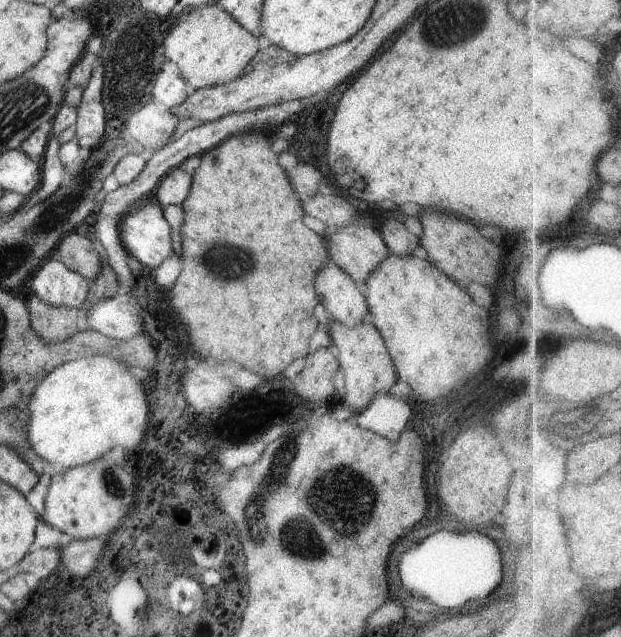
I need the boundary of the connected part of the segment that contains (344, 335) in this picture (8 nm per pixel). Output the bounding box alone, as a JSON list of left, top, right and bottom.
[329,320,398,412]

